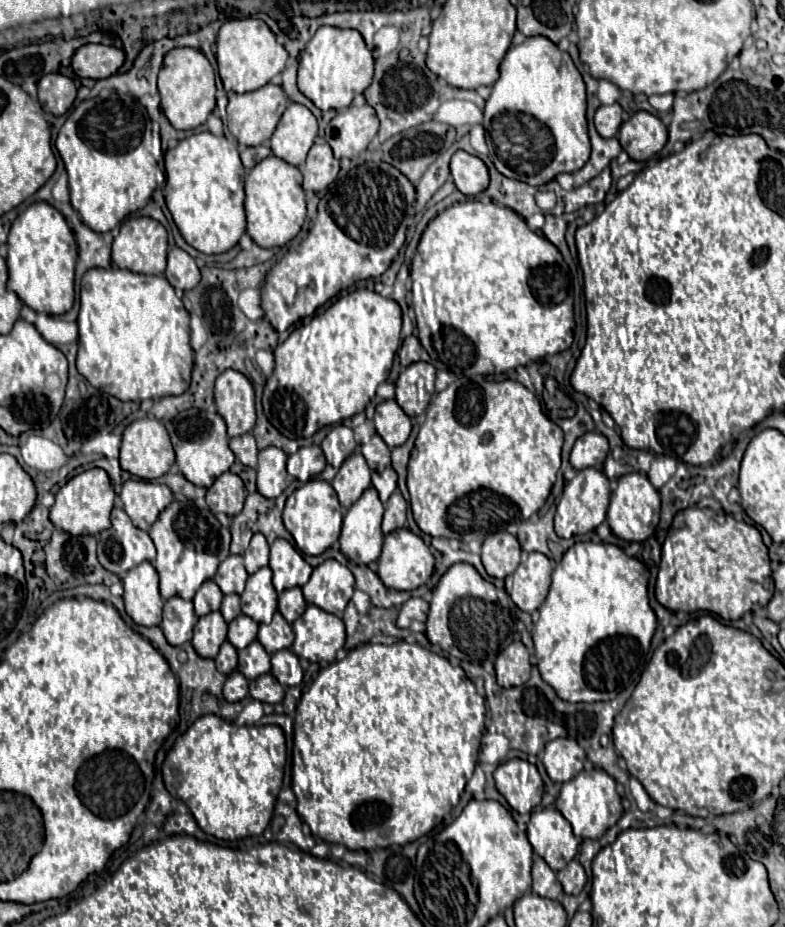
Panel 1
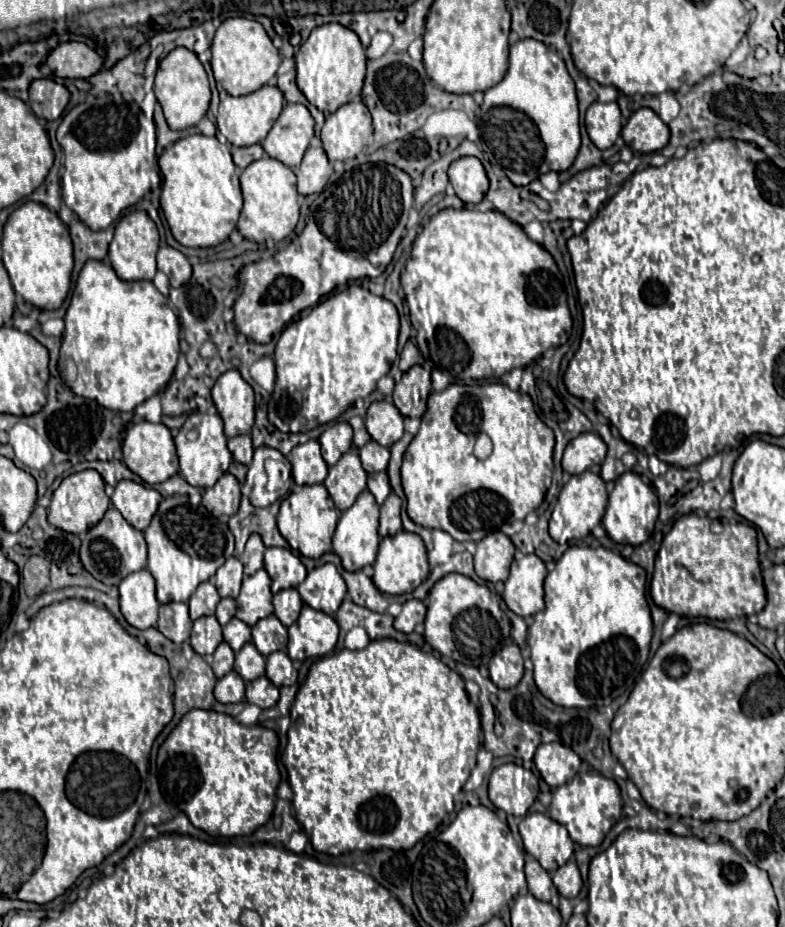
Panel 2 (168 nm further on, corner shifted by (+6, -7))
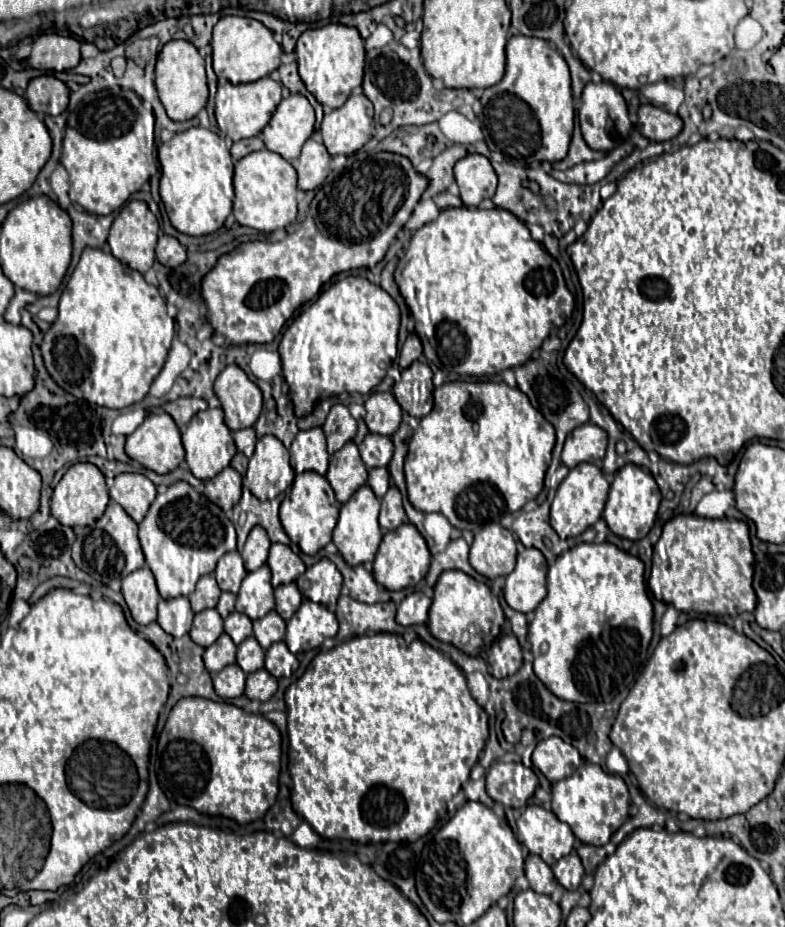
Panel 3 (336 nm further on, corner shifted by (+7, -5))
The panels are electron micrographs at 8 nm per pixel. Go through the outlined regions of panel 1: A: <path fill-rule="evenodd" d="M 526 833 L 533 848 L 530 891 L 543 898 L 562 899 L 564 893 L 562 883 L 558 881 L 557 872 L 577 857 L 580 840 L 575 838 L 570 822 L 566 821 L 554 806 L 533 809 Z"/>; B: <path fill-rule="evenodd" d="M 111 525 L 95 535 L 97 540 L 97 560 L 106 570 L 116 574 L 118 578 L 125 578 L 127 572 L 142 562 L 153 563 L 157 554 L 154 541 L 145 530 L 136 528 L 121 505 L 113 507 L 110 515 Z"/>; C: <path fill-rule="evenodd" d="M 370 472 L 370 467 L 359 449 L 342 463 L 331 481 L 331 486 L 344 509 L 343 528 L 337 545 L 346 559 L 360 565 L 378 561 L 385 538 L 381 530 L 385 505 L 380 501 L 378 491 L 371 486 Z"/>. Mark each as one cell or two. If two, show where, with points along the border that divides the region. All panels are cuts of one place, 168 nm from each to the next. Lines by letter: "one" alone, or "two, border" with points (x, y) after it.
A: two, border (533, 853), (537, 853), (556, 873)
B: one
C: two, border (370, 486), (357, 498), (344, 510)

